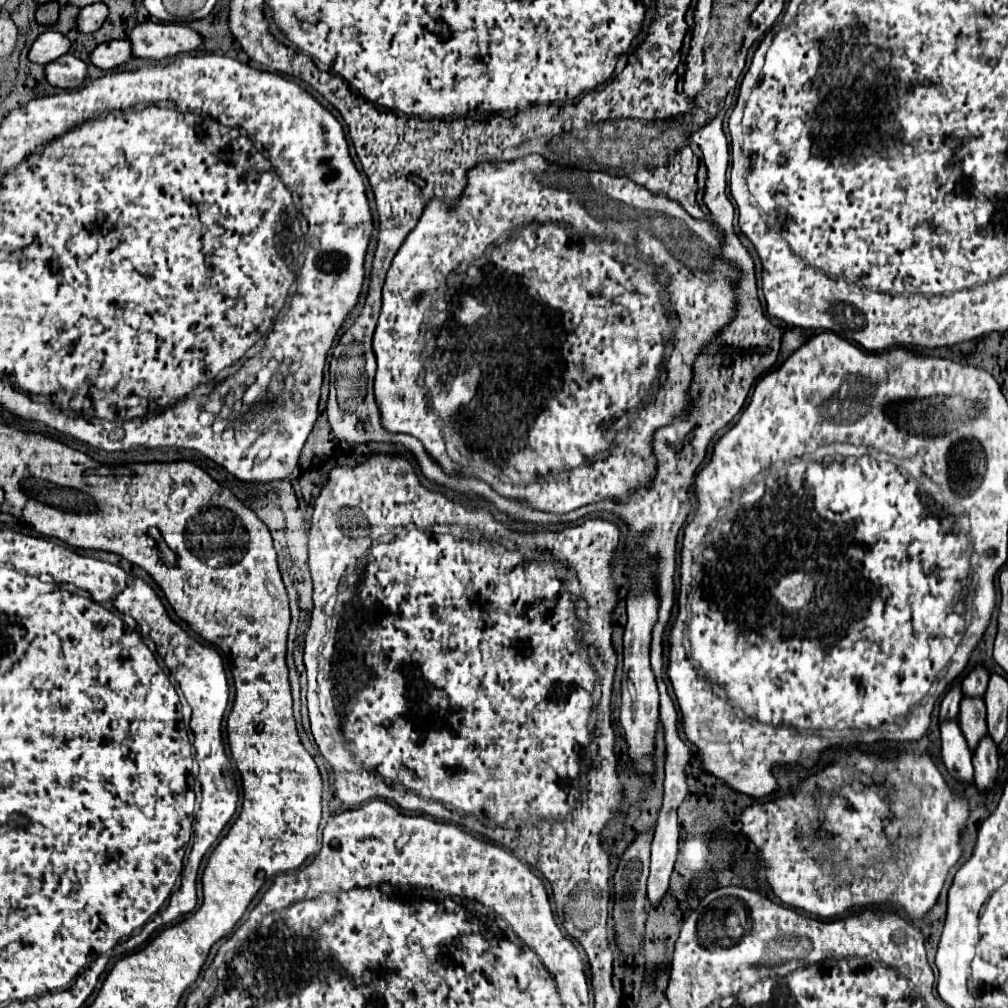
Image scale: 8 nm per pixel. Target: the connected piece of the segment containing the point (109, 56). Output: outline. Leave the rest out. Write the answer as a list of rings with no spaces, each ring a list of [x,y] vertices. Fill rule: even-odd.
[[[129,40],[103,42],[91,52],[89,58],[97,68],[111,70],[111,68],[121,66],[123,62],[127,62],[131,58],[131,44],[129,44]]]

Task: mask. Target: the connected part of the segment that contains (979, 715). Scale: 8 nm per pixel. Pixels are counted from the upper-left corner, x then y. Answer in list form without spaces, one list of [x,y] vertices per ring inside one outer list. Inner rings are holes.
[[[963,698],[961,712],[959,712],[959,728],[969,744],[969,750],[975,752],[979,740],[987,736],[987,722],[985,722],[985,704],[981,698]]]

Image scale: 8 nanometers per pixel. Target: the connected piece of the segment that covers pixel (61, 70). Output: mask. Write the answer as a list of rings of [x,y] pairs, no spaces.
[[[63,54],[59,60],[53,60],[51,64],[45,64],[45,78],[51,86],[73,90],[79,88],[85,80],[87,64],[73,54]]]

